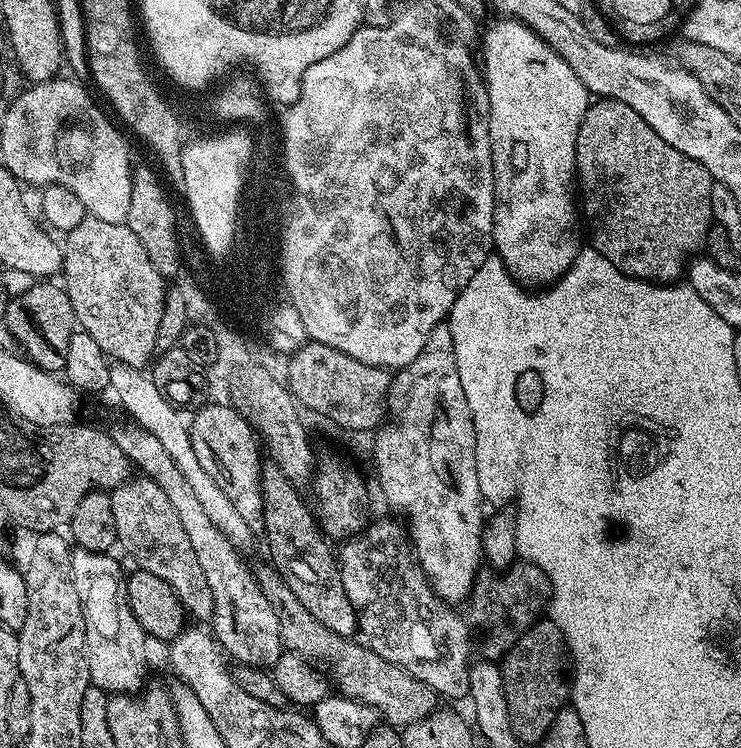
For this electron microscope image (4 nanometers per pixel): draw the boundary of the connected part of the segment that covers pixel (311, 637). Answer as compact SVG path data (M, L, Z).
M257 567L255 574L262 594L266 594L266 602L270 602L270 606L274 606L274 614L278 614L281 645L289 652L297 652L306 660L328 661L332 670L330 680L339 695L349 696L351 700L370 705L387 723L401 730L409 724L420 723L429 714L437 711L436 691L426 686L426 682L414 678L414 674L402 670L402 666L386 662L386 658L374 654L374 650L369 648L367 643L355 644L355 639L334 634L334 630L326 630L326 626L322 626L322 622L318 622L318 618L314 618L314 614L310 614L310 610L306 610L302 602L298 602L294 590L286 586L275 568Z

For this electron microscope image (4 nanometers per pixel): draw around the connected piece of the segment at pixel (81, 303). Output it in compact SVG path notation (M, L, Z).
M87 215L78 226L63 237L62 247L64 250L62 287L72 303L75 323L83 331L88 332L90 338L98 342L98 346L102 346L105 356L115 358L119 363L143 369L156 352L156 331L158 322L162 322L166 280L158 270L154 270L154 262L150 262L146 250L142 250L142 242L134 238L127 223L102 222L102 218Z

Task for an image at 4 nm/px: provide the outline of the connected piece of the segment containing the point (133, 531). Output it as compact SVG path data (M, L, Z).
M129 478L118 487L111 489L110 495L114 506L114 526L118 526L116 535L119 547L125 548L136 559L137 569L154 574L162 578L174 590L176 597L180 599L185 611L196 622L211 621L214 610L214 598L210 594L210 585L206 583L206 574L202 574L202 566L198 566L198 558L194 554L194 546L190 546L190 538L186 538L186 530L182 522L178 522L178 514L174 514L174 506L162 494L161 488L155 482L147 478Z

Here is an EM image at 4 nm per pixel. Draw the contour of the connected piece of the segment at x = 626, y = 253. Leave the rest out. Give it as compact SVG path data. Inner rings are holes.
M600 98L589 103L586 114L582 118L582 126L578 130L576 174L579 195L580 192L584 195L582 220L587 228L587 239L588 236L592 239L589 240L591 247L597 248L603 256L610 258L610 262L614 262L614 266L618 266L618 270L622 270L627 276L633 276L639 280L670 284L679 281L685 275L686 265L690 258L695 257L704 248L704 240L708 237L708 230L714 223L712 219L712 185L714 181L706 170L706 166L702 166L694 158L686 158L686 154L682 154L682 150L674 150L674 146L670 146L670 142L658 138L658 134L654 134L654 130L646 122L646 118L642 118L642 114L638 114L638 110L630 110L630 106L626 106L626 102Z

